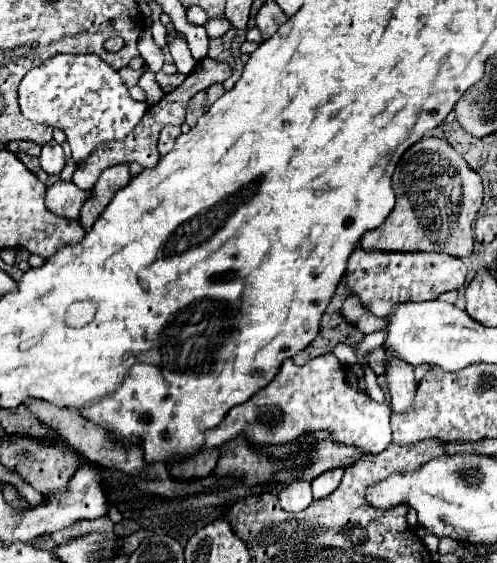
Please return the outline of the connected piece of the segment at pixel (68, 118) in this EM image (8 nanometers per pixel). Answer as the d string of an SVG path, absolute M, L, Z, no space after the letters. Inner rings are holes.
M57 54L47 62L31 68L25 74L23 82L19 84L19 106L23 116L29 118L31 122L53 126L65 132L75 164L85 162L99 144L105 144L111 140L123 140L137 126L137 122L143 118L147 110L147 102L133 100L127 88L123 86L123 80L119 78L119 74L113 68L109 68L109 64L105 64L99 56L93 56L93 54ZM67 88L75 88L73 94L67 96Z

